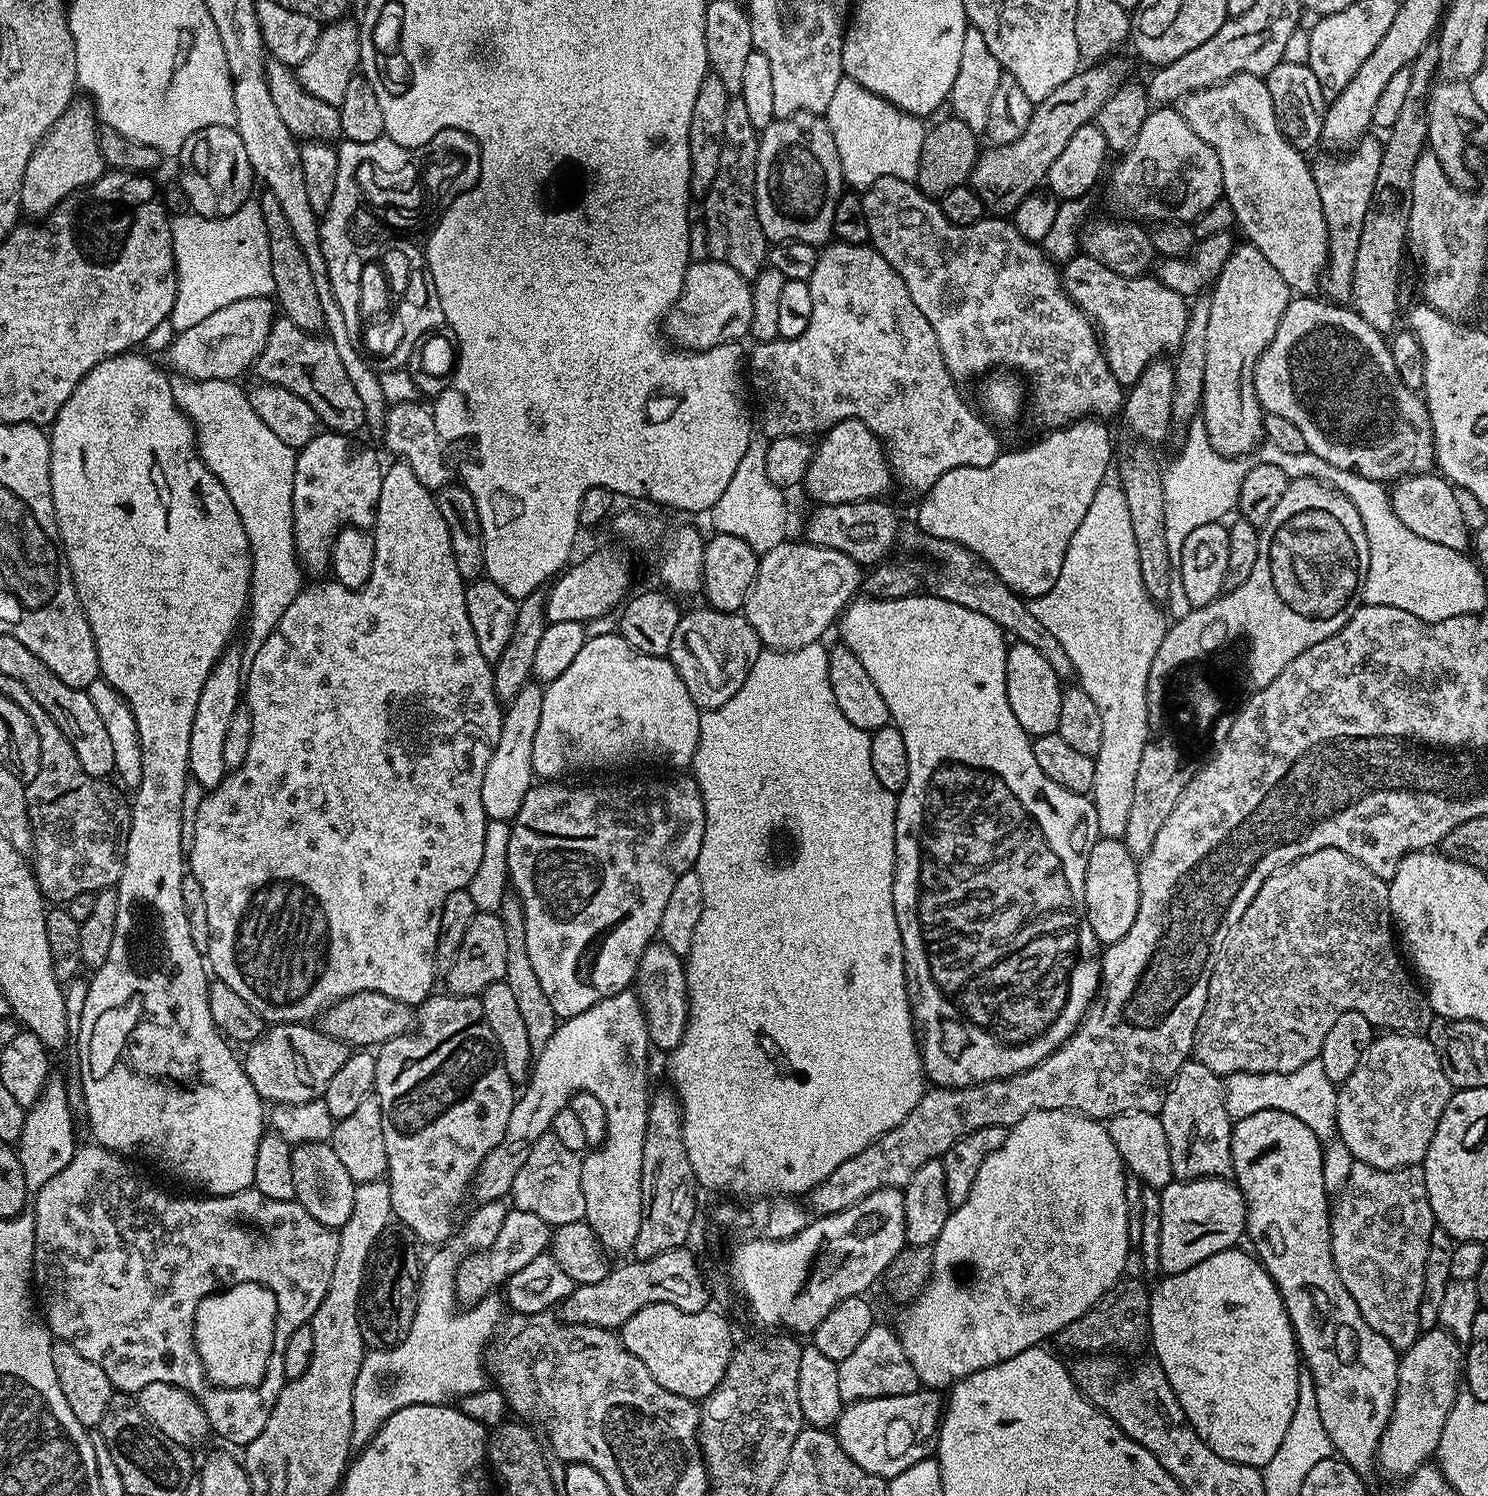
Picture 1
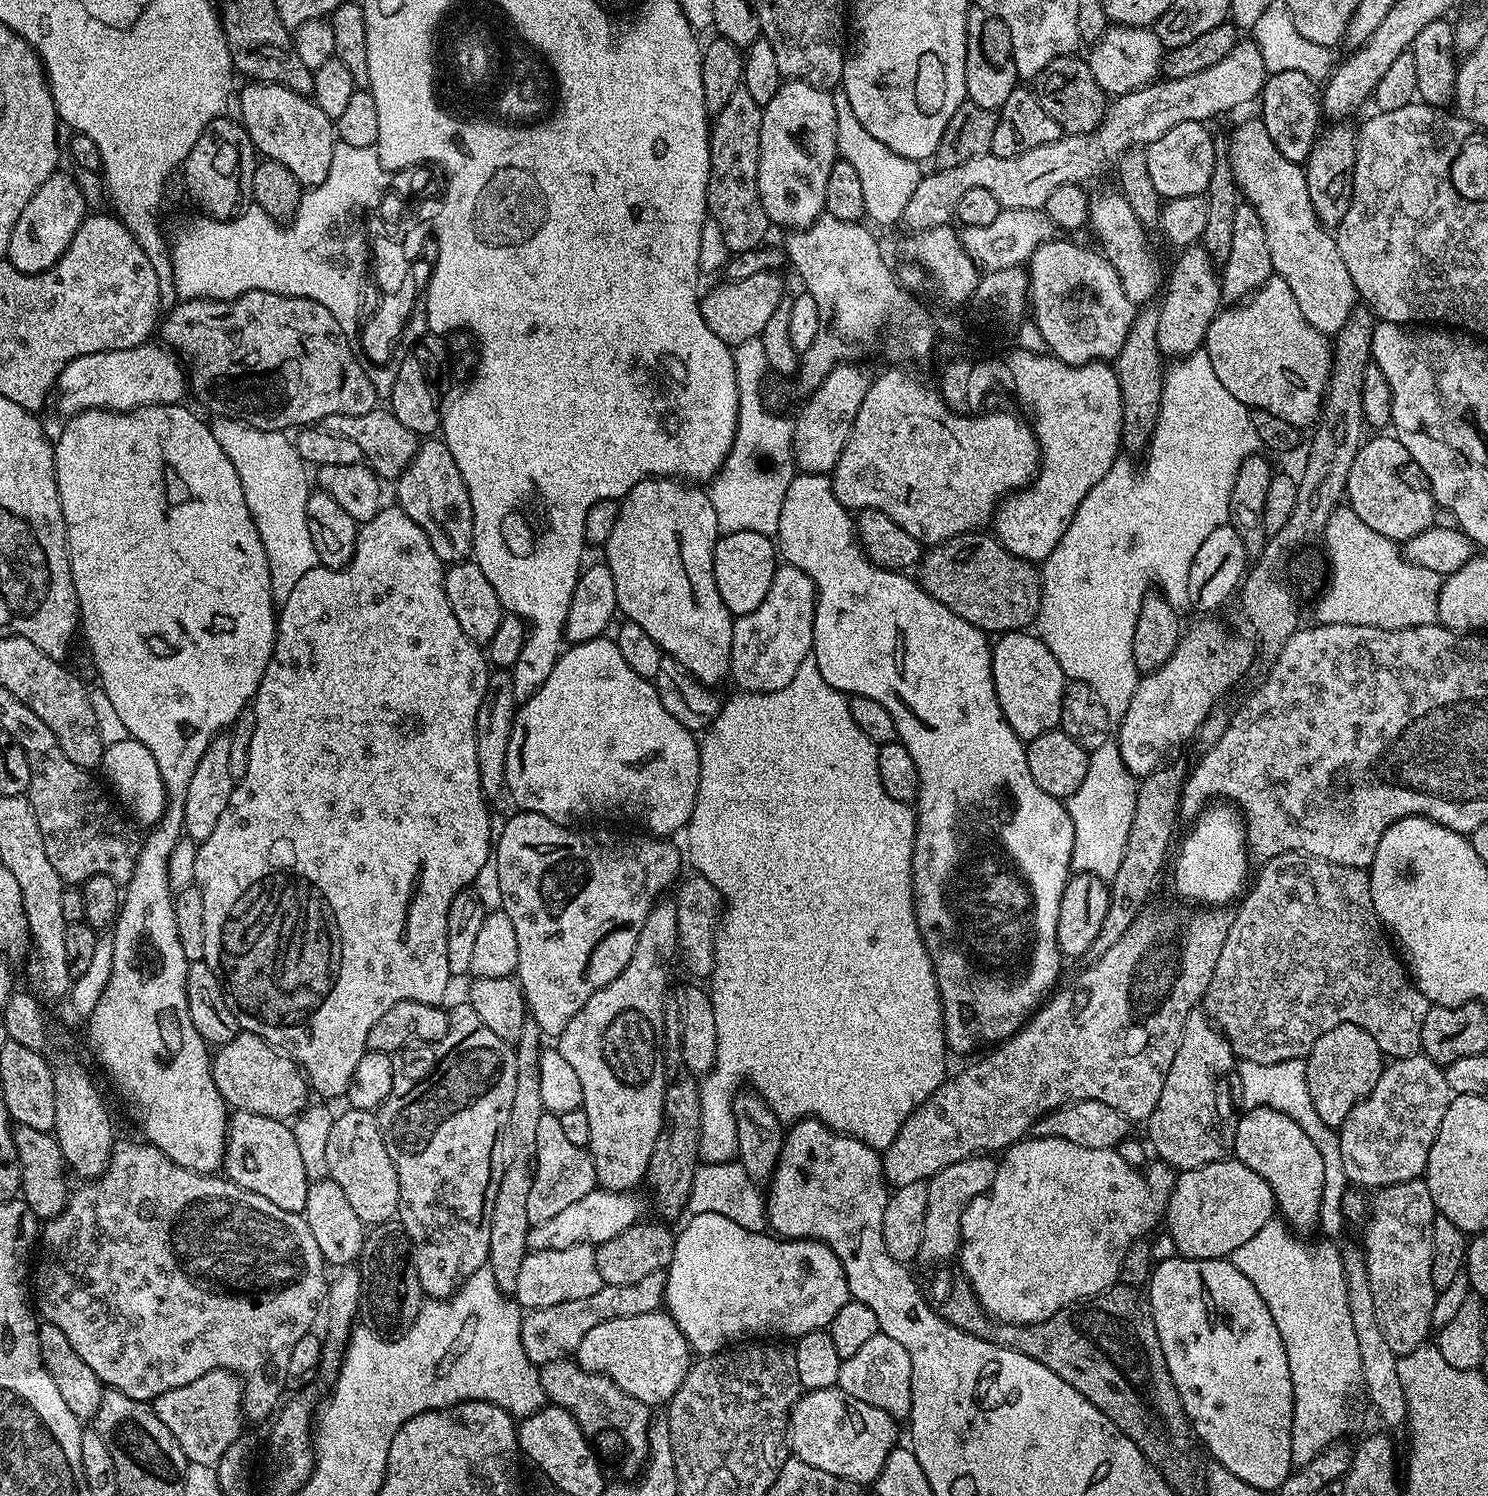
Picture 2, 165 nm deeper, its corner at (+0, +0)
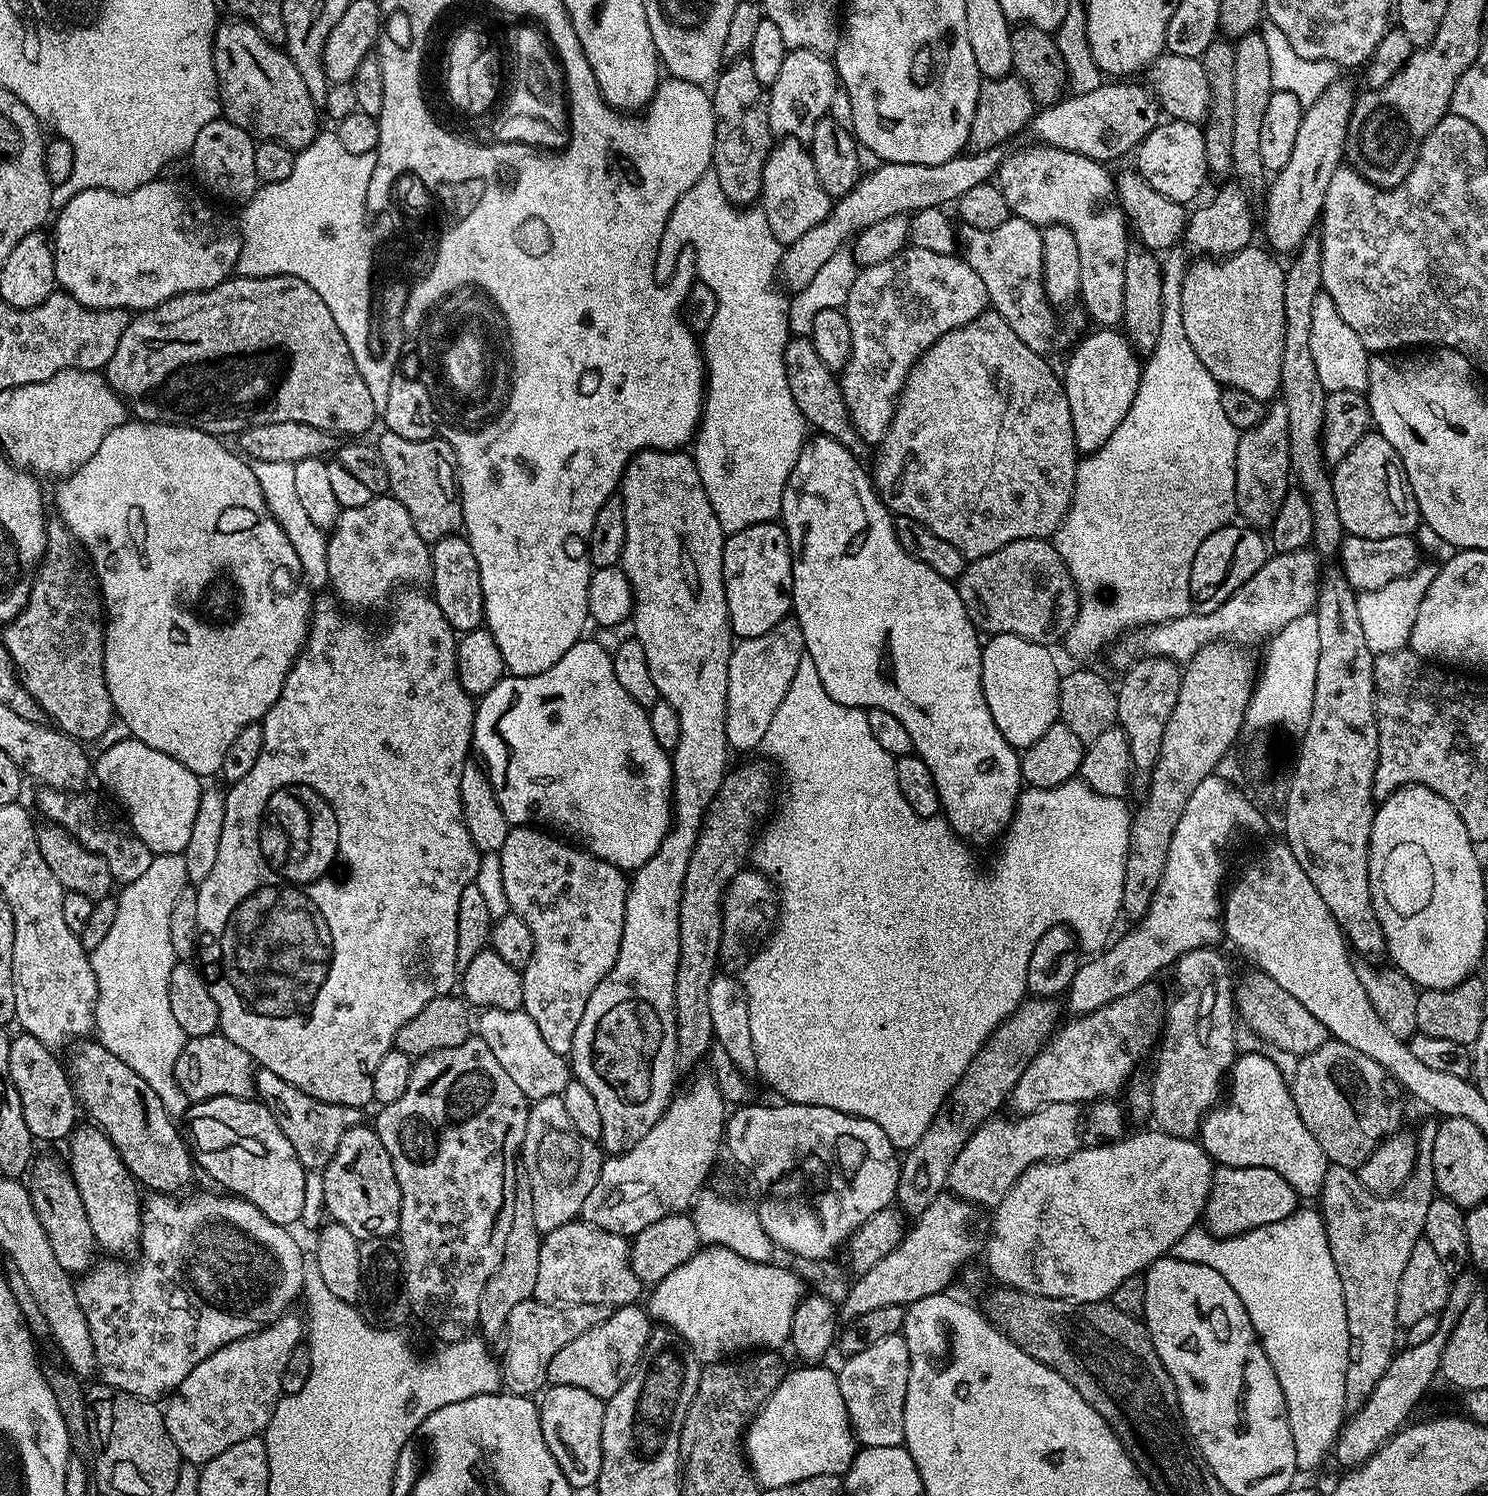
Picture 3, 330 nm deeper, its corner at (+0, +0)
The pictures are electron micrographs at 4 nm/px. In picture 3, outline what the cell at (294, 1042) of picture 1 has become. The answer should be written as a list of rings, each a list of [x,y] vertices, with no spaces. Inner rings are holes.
[[[219,1034],[188,1038],[174,1066],[174,1076],[178,1086],[192,1102],[219,1096],[247,1100],[256,1090],[256,1068],[250,1054],[246,1054],[242,1046],[234,1046],[230,1038]]]

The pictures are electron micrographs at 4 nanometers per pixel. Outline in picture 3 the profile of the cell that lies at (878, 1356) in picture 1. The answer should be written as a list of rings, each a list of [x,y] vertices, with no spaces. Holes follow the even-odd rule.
[[[903,1335],[878,1338],[878,1342],[843,1362],[838,1368],[840,1393],[857,1445],[901,1447],[906,1430],[906,1386],[910,1382],[910,1350]]]

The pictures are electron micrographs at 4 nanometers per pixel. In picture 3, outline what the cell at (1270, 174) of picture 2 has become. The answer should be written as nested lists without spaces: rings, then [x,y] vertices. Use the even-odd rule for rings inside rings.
[[[1319,295],[1314,302],[1314,312],[1310,318],[1310,354],[1314,357],[1314,367],[1318,369],[1318,379],[1325,393],[1338,390],[1354,390],[1367,393],[1368,362],[1370,353],[1362,346],[1362,338],[1338,314],[1338,306],[1329,296]]]

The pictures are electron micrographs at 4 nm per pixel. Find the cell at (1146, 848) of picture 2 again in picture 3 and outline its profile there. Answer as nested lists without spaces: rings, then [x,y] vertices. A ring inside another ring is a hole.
[[[1051,996],[1021,1000],[1019,1006],[995,1028],[982,1050],[978,1050],[966,1074],[962,1074],[938,1114],[932,1118],[926,1134],[922,1134],[922,1138],[903,1153],[894,1204],[905,1217],[920,1216],[922,1210],[926,1210],[926,1206],[945,1191],[954,1158],[958,1158],[962,1146],[966,1146],[980,1125],[993,1119],[1003,1109],[1000,1108],[1003,1104],[1005,1107],[1018,1078],[1022,1078],[1026,1066],[1048,1043],[1061,1023],[1060,1008],[1062,1012],[1061,1001]]]

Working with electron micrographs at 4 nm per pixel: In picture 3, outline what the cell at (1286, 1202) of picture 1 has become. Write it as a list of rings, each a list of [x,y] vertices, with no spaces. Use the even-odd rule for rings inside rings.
[[[1263,1051],[1248,1052],[1237,1055],[1233,1060],[1230,1069],[1230,1080],[1232,1085],[1227,1085],[1228,1101],[1217,1103],[1209,1111],[1200,1124],[1198,1133],[1198,1143],[1208,1152],[1209,1158],[1217,1165],[1226,1168],[1249,1168],[1250,1166],[1262,1166],[1266,1170],[1274,1170],[1290,1182],[1290,1186],[1295,1190],[1297,1197],[1312,1196],[1319,1197],[1326,1170],[1329,1163],[1326,1154],[1322,1154],[1322,1146],[1314,1142],[1314,1134],[1306,1130],[1306,1122],[1302,1122],[1302,1114],[1298,1114],[1298,1106],[1294,1106],[1294,1098],[1289,1081],[1266,1058]]]

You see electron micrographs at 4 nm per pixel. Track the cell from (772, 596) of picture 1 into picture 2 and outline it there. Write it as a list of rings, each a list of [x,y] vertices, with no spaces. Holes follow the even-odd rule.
[[[781,563],[758,610],[733,619],[730,676],[736,679],[737,689],[773,692],[782,690],[782,686],[790,686],[794,674],[798,674],[798,666],[809,659],[812,651],[815,613],[816,584],[794,565]]]

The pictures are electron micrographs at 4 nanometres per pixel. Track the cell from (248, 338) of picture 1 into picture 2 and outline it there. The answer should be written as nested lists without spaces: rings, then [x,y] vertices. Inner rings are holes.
[[[149,342],[136,348],[84,354],[62,370],[58,381],[60,408],[67,414],[103,408],[110,412],[132,412],[155,404],[179,404],[186,396],[186,369],[177,353]]]

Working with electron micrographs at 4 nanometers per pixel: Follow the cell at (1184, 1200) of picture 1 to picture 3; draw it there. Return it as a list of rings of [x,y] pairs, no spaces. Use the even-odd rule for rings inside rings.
[[[1262,1166],[1249,1168],[1217,1167],[1212,1173],[1212,1189],[1204,1207],[1203,1223],[1216,1236],[1237,1236],[1258,1226],[1270,1226],[1270,1222],[1282,1222],[1298,1207],[1296,1192],[1274,1170]]]

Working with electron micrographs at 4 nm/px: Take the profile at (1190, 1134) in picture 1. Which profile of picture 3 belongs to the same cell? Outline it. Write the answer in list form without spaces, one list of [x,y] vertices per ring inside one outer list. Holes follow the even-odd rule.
[[[1209,946],[1207,948],[1195,948],[1190,950],[1186,954],[1182,954],[1180,959],[1176,961],[1174,965],[1174,971],[1176,971],[1176,984],[1180,987],[1180,993],[1176,997],[1171,997],[1170,1003],[1166,1008],[1166,1015],[1162,1021],[1162,1035],[1158,1040],[1158,1052],[1160,1048],[1160,1057],[1156,1060],[1156,1073],[1150,1077],[1150,1083],[1152,1085],[1152,1114],[1151,1119],[1156,1120],[1155,1127],[1159,1131],[1170,1134],[1171,1136],[1177,1136],[1178,1138],[1192,1138],[1199,1133],[1200,1124],[1208,1115],[1210,1109],[1217,1103],[1218,1097],[1221,1095],[1222,1084],[1220,1088],[1220,1079],[1225,1079],[1226,1073],[1231,1069],[1233,1060],[1238,1055],[1238,1049],[1236,1049],[1236,1024],[1238,1028],[1238,1013],[1236,1011],[1236,1005],[1234,1003],[1234,976],[1232,980],[1232,972],[1228,969],[1228,964],[1224,961],[1224,956],[1220,953],[1221,949],[1216,946]]]

